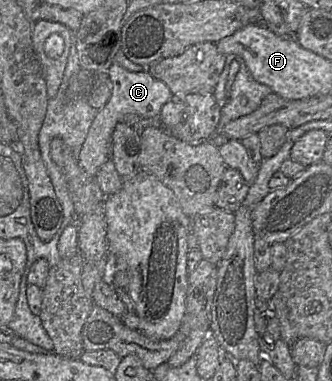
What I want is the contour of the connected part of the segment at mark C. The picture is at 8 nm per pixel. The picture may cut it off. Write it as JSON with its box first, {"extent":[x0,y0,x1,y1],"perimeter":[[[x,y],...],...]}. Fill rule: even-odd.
{"extent":[78,63,172,176],"perimeter":[[[112,63],[106,74],[111,82],[110,97],[95,116],[78,155],[79,165],[90,176],[95,176],[100,166],[111,158],[112,134],[125,116],[158,117],[162,106],[172,95],[167,85],[153,77],[146,69],[141,72],[129,72],[117,63]]]}

